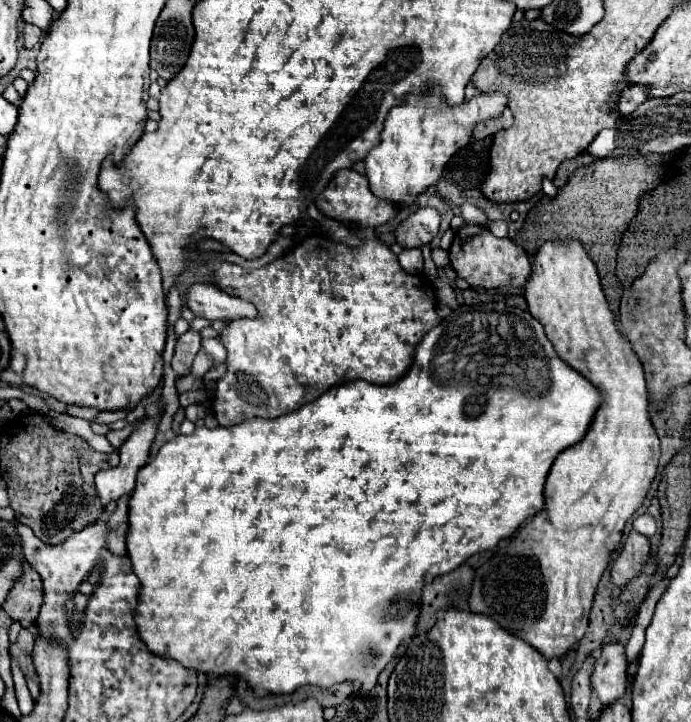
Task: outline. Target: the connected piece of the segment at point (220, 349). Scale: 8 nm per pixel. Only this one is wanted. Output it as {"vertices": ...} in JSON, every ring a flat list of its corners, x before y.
{"vertices":[[203,339,201,341,201,347,213,357,213,361,215,361,215,365,217,363,223,363,225,361,225,357,227,357,227,353,225,353,225,347,221,345,221,339]]}

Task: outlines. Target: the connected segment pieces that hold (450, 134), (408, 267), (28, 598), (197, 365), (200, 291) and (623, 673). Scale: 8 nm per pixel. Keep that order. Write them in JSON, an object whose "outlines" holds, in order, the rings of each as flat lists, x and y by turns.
{"outlines":[[[437,91,413,93,407,97,405,105,393,107,385,119,381,143,365,157,371,193,395,203,399,209,415,205,417,197,443,177,443,169,451,157,471,143,475,125,489,117,499,117,507,105,507,97,503,93,481,93,457,107,447,105,437,95]],[[407,249,399,255,399,265,403,271,411,275,419,275,423,271,423,255,419,249]],[[25,561,21,581,13,585,5,605,1,607,13,621,19,621,21,627,29,627,37,621,39,609,43,605,43,583,37,571]],[[199,349,197,357,195,357,195,363,193,363,193,369,191,369,191,375,195,375,195,377,203,377,203,375,211,369,211,365,213,365,211,357,209,357,203,349]],[[193,285,187,295,187,307,209,321,233,321,243,317,257,317,253,303,233,297,213,285]],[[621,643,603,645,603,653,595,661,595,669,591,673,591,685,603,705,623,697,627,689,627,659]]]}

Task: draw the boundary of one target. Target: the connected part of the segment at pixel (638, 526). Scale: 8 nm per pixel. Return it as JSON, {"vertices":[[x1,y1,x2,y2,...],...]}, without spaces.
{"vertices":[[645,513,645,515,635,517,635,521,633,521,633,529,639,531,641,535,645,535,645,537,653,537,655,531,657,531,657,523,655,523,655,519,653,519,651,515]]}

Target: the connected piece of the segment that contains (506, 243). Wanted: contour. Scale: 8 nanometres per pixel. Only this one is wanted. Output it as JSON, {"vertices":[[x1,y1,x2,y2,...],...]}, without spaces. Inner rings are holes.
{"vertices":[[463,225,453,239,449,249,449,259,453,269,471,287,483,289,503,289,503,287,523,287,531,275,531,263,525,251,509,239,497,239,489,229,479,225]]}

